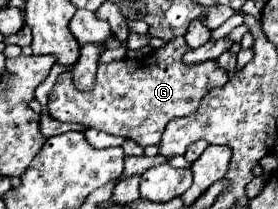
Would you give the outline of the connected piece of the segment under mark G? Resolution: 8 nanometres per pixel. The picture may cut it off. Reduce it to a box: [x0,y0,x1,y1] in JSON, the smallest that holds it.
[48,37,230,147]

